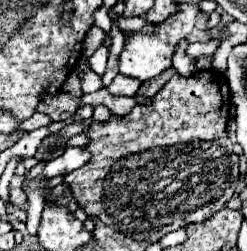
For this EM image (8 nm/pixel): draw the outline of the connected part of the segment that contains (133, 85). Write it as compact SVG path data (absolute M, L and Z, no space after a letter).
M116 75L116 79L112 81L112 85L108 87L108 91L112 95L126 95L126 97L136 97L138 89L140 89L140 81L138 79L132 79L132 77L126 77L126 75Z

